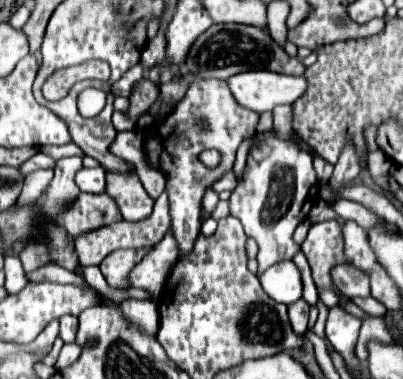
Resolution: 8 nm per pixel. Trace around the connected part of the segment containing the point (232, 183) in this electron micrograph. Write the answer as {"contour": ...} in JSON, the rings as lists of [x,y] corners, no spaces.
{"contour":[[[231,169],[225,173],[215,184],[213,184],[213,190],[220,194],[221,192],[228,190],[232,191],[237,185],[236,176],[234,170]]]}

